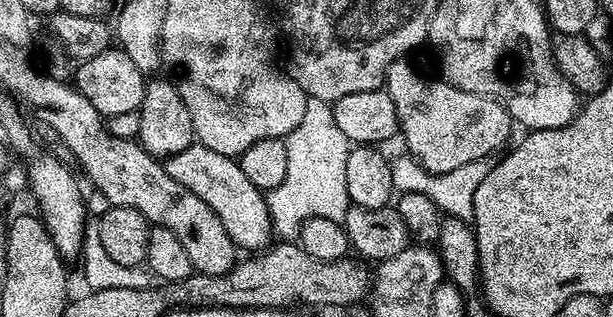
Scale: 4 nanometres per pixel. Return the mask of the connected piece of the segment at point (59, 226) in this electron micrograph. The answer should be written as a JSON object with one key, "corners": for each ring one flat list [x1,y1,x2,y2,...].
{"corners":[[34,156,28,163,28,188,34,191,34,200,38,203,37,215,62,259,67,262,79,259,82,256,82,241,86,239,88,213,84,192,78,189,73,174,54,156]]}

